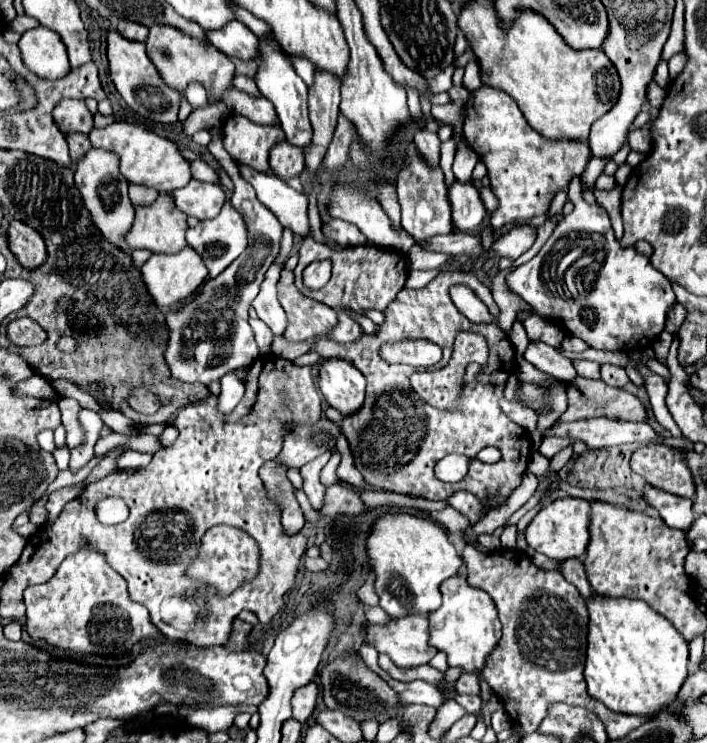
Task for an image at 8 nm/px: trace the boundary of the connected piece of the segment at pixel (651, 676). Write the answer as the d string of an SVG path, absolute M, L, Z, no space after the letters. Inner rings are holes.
M592 593L588 607L588 649L584 679L588 693L608 709L628 715L654 715L676 699L688 675L688 641L648 603Z

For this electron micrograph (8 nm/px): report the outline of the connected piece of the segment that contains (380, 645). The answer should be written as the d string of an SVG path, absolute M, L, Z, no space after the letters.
M412 613L412 615L406 615L406 617L398 617L398 619L390 619L384 625L368 625L366 641L380 655L382 653L388 655L392 659L392 663L398 665L398 667L424 665L436 653L436 649L428 645L428 619L424 615L418 615L418 613Z

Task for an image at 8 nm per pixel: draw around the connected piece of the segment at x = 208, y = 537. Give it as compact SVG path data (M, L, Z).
M212 527L204 533L198 547L198 555L186 569L186 577L192 581L206 583L214 587L220 597L226 597L228 593L236 591L242 583L252 581L258 575L258 569L260 569L260 547L248 533L236 527Z

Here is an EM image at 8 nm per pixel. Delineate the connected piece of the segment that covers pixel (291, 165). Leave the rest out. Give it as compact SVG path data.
M280 141L270 149L270 169L276 177L288 181L292 177L298 177L304 169L304 153L296 145L290 145L288 141Z

